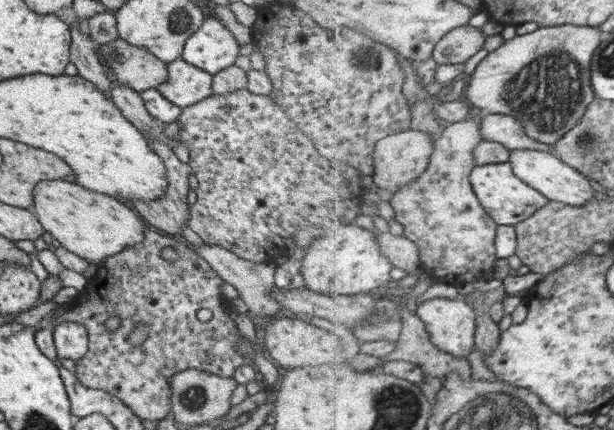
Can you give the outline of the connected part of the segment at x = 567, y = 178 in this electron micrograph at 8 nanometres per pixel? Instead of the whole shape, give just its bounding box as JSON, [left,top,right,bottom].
[509,150,595,206]

